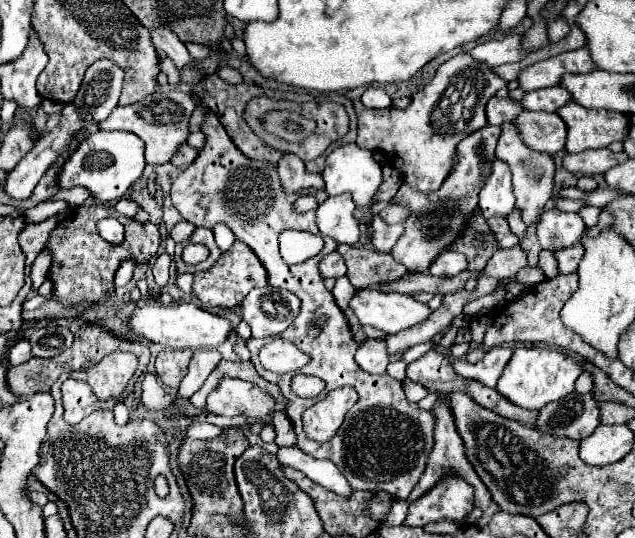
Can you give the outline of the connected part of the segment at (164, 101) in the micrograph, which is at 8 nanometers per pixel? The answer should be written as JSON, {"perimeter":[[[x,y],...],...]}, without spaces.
{"perimeter":[[[165,90],[147,96],[143,102],[135,102],[131,106],[119,106],[111,116],[99,124],[101,130],[127,130],[137,134],[145,142],[145,160],[149,164],[167,164],[179,152],[179,148],[189,138],[189,118],[195,110],[197,102],[191,94],[181,90]]]}

